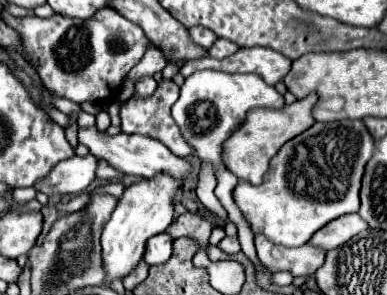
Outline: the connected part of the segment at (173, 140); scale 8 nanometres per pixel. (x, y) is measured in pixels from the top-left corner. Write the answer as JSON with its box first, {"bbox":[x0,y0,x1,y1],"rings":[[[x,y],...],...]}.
{"bbox":[120,81,192,157],"rings":[[[162,81],[162,83],[158,85],[158,89],[154,91],[154,95],[146,97],[146,99],[126,101],[126,103],[120,107],[122,131],[124,131],[124,133],[140,133],[140,135],[158,139],[158,141],[162,141],[174,155],[188,157],[188,155],[192,153],[192,149],[188,147],[188,143],[184,141],[184,137],[180,135],[178,125],[176,125],[176,123],[172,121],[172,117],[170,117],[170,107],[176,103],[178,93],[180,93],[180,87],[178,87],[174,81]]]}

